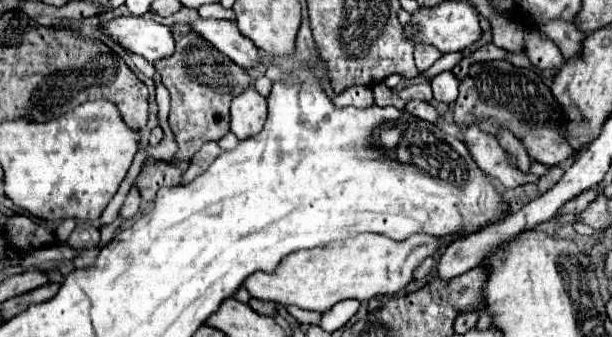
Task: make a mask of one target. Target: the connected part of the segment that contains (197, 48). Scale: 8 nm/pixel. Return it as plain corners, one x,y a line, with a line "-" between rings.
175,23
171,31
175,35
175,55
153,65
161,73
163,85
171,95
169,127
179,147
173,161
191,161
205,141
217,141
229,131
229,103
251,85
251,77
243,67
223,57
199,35
191,33
187,25

